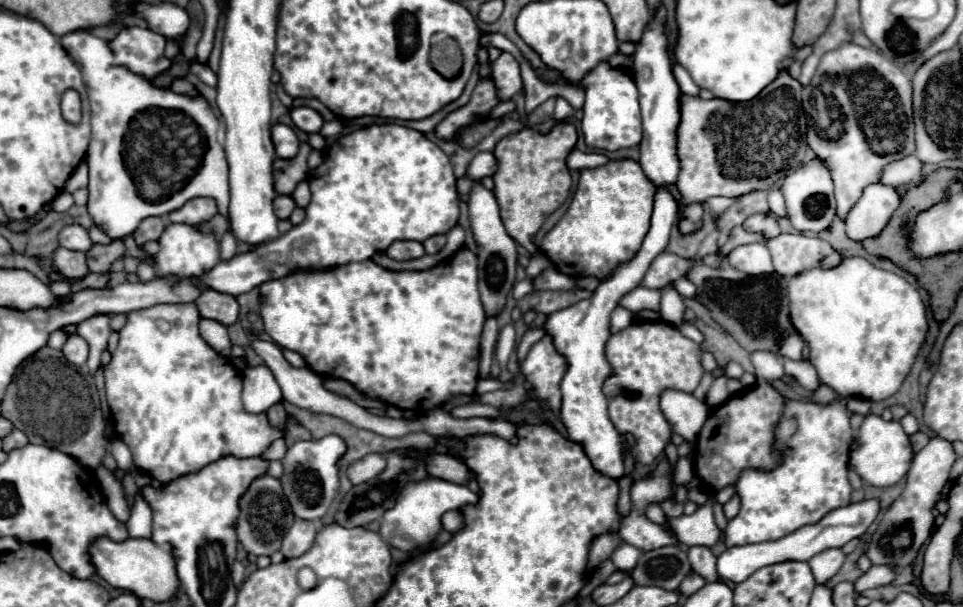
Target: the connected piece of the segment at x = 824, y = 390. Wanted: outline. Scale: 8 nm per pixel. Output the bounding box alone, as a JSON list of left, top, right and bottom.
[810,385,836,403]

